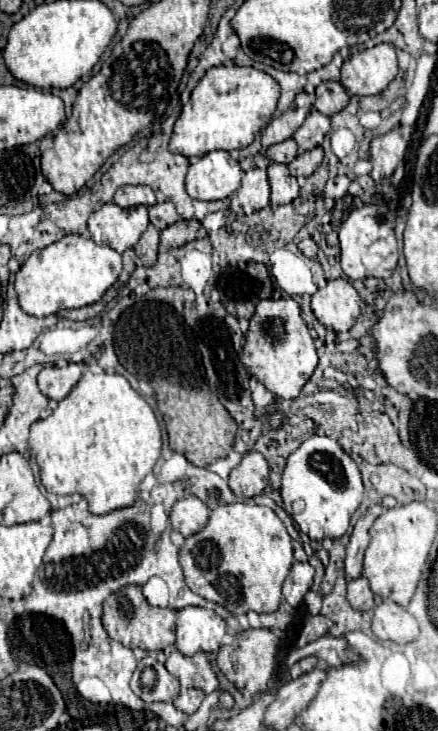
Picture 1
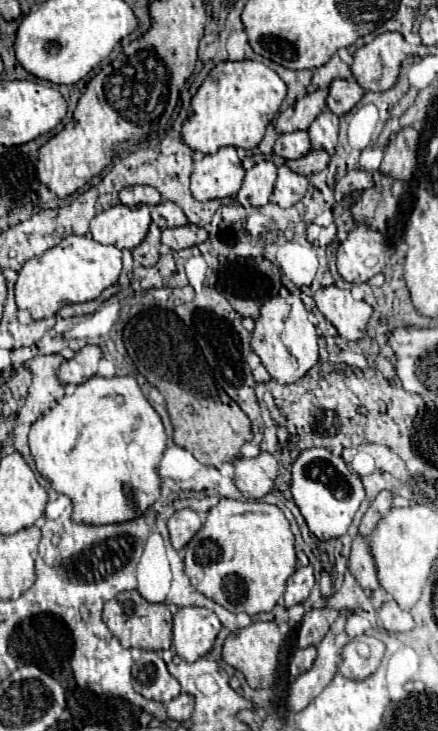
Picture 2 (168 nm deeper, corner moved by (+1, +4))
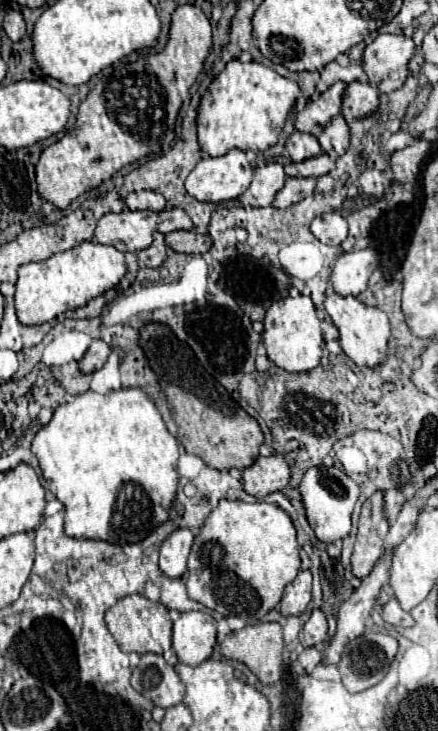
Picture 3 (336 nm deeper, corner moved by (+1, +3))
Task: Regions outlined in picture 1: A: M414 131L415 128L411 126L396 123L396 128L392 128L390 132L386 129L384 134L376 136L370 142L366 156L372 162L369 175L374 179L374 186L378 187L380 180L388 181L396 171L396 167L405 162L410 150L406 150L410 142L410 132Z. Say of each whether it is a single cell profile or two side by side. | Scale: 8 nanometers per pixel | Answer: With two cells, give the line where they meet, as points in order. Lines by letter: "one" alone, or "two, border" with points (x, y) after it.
A: one

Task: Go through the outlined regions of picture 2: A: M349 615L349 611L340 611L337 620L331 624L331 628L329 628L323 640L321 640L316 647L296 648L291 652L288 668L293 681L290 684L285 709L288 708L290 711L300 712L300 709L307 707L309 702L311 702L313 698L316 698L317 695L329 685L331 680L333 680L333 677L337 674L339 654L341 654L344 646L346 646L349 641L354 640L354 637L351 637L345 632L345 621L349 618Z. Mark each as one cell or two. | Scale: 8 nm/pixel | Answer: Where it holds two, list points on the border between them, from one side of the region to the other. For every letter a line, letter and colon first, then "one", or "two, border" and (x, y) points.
A: two, border (316, 647), (316, 655), (312, 665), (303, 673), (293, 678)

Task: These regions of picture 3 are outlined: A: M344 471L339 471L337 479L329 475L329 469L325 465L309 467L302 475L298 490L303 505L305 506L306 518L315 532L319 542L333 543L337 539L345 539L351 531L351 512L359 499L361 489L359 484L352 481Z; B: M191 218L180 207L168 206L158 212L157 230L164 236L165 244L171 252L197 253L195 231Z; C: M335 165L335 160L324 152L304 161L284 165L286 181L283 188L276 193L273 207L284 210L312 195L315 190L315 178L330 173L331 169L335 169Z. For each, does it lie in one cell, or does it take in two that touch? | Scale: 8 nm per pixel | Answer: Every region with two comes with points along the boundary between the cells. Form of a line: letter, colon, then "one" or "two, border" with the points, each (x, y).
A: one
B: two, border (191, 230), (173, 230), (164, 236)
C: two, border (286, 176), (312, 176), (314, 178)

